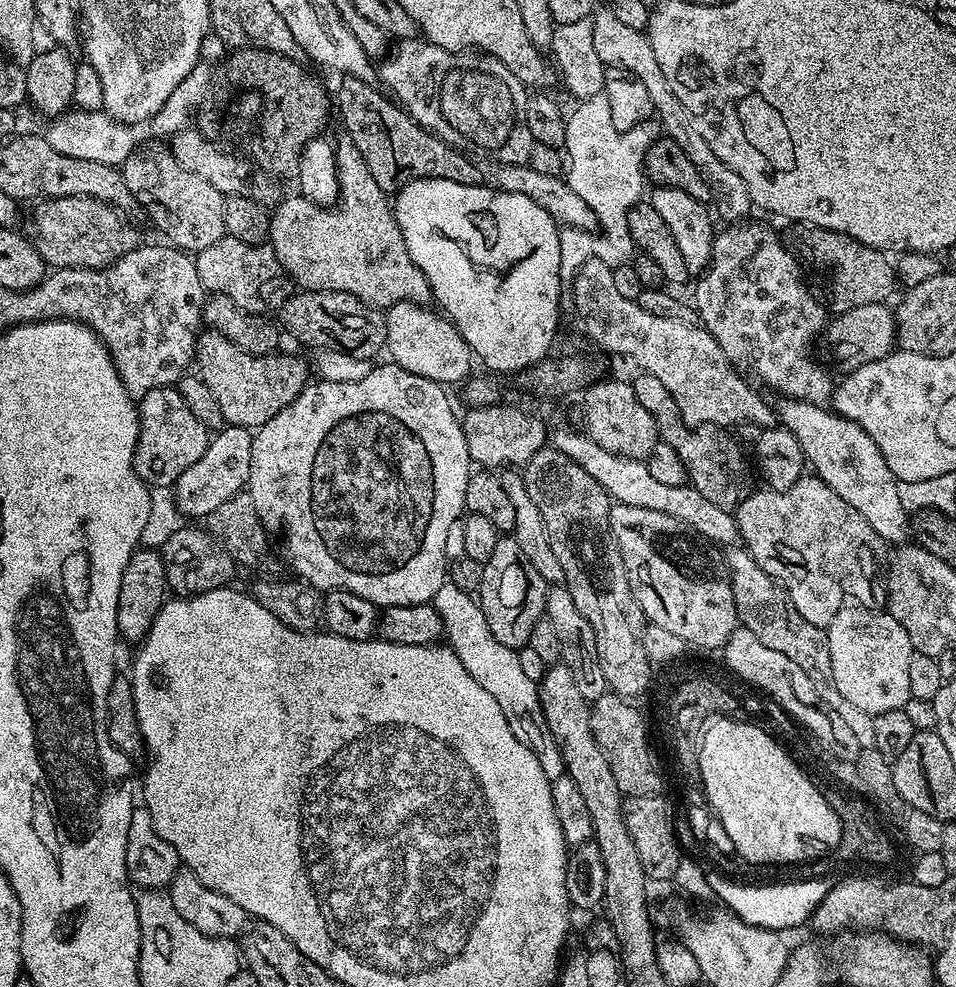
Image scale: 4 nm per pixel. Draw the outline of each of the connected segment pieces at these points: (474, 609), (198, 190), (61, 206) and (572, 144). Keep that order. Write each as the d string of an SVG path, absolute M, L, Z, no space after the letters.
M446 582L430 603L442 618L447 643L458 654L462 666L466 666L470 678L474 678L474 682L478 682L478 686L482 686L482 690L486 690L486 694L490 694L490 698L494 698L494 702L502 706L502 714L506 714L506 722L510 722L514 738L518 738L518 742L525 744L538 758L538 762L542 762L542 770L549 780L553 781L565 775L562 754L550 734L550 726L546 726L544 721L540 689L522 671L522 666L518 663L519 651L503 648L494 638L494 634L490 634L490 626L486 626L486 618L477 597Z
M164 142L141 143L122 165L124 181L133 201L145 204L152 220L164 231L163 239L189 254L206 250L226 234L224 231L225 193L218 191L206 178L190 174L178 164L171 147Z
M89 196L47 199L37 203L35 208L30 239L45 265L52 270L104 268L122 258L122 254L134 250L142 240L123 211Z
M604 93L594 94L590 98L579 101L575 106L577 108L573 112L569 111L564 121L566 138L562 148L566 153L566 181L570 190L574 190L597 216L599 232L591 233L565 226L560 228L560 279L566 284L571 283L577 270L590 257L596 257L612 267L625 264L633 257L636 247L630 234L628 215L633 206L641 203L643 196L640 195L644 192L644 184L646 185L646 173L642 167L641 153L639 151L636 153L635 146L620 133L618 126L614 126L614 121L610 119L610 102L604 97Z

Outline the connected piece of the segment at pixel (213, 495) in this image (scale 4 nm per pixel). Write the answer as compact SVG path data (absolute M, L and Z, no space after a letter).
M225 426L209 439L206 454L202 454L194 466L182 470L176 483L171 485L172 497L176 499L181 517L206 518L222 502L226 502L226 498L245 491L252 461L252 437L253 433L249 429Z

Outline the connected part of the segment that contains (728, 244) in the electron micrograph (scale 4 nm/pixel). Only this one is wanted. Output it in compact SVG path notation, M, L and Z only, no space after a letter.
M736 222L724 233L717 235L712 242L712 257L696 284L696 312L699 323L707 328L708 333L722 346L726 358L737 369L749 368L762 383L780 396L790 400L827 405L834 391L834 379L812 357L812 343L821 339L826 328L826 308L818 299L817 293L804 285L805 273L797 257L790 254L787 243L780 241L780 236L764 224Z

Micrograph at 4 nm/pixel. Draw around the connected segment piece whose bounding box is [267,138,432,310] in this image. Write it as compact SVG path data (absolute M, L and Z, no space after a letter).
M344 138L344 141L336 144L336 165L340 179L340 198L335 206L315 204L304 196L293 194L286 197L276 209L271 209L267 243L272 245L285 273L289 277L293 276L301 284L301 289L345 292L379 310L387 310L403 300L427 305L432 300L432 291L426 274L418 270L414 258L410 258L410 250L406 250L406 242L396 221L389 193L380 188L378 182L374 182L370 166L366 166L352 139Z

